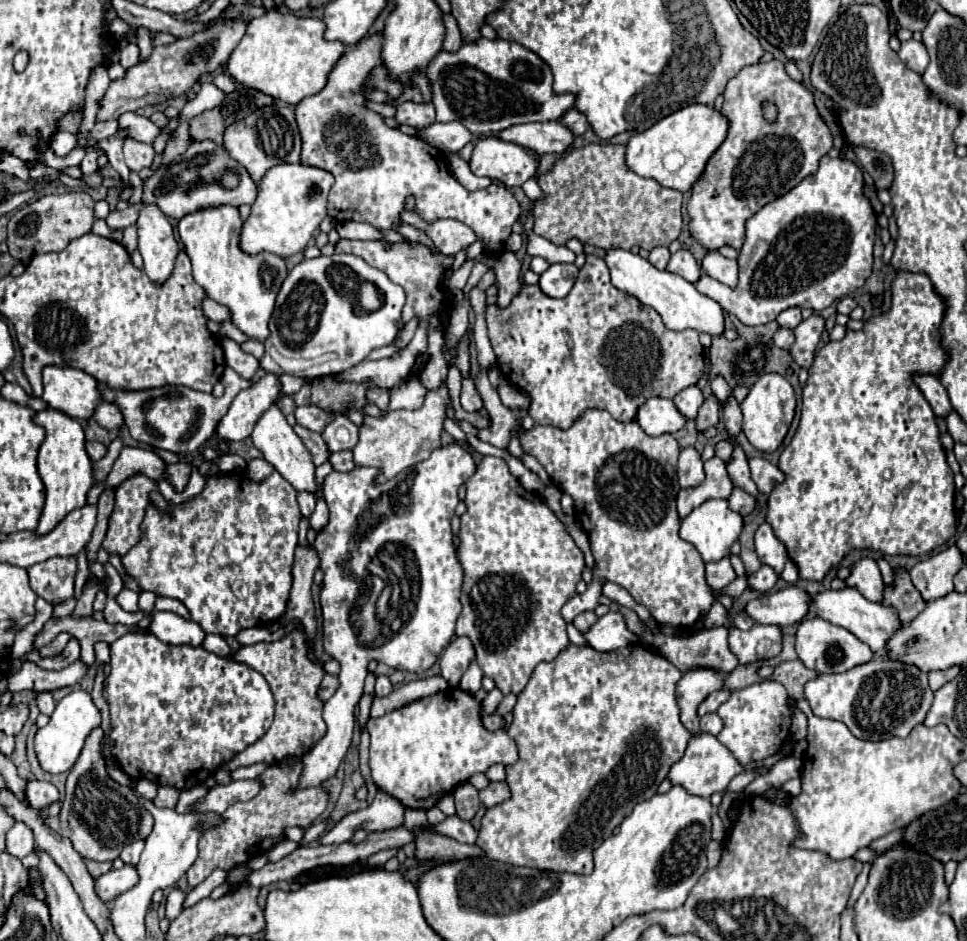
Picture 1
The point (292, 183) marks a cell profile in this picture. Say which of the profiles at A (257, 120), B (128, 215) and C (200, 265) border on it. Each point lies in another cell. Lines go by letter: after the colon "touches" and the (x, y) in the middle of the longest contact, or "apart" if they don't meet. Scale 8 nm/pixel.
A: touches (275, 166)
B: touches (257, 193)
C: touches (257, 252)

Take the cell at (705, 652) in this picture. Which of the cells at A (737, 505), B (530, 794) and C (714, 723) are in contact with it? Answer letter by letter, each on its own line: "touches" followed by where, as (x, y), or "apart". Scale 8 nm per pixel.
A: apart
B: touches (672, 663)
C: apart

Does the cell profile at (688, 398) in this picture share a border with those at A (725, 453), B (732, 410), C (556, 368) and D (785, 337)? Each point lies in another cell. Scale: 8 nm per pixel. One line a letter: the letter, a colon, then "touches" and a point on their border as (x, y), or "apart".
A: apart
B: apart
C: touches (683, 390)
D: apart

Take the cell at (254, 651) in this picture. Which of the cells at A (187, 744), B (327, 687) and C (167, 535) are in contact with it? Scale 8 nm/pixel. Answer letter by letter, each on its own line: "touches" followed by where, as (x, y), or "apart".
A: touches (273, 710)
B: touches (318, 689)
C: touches (291, 582)

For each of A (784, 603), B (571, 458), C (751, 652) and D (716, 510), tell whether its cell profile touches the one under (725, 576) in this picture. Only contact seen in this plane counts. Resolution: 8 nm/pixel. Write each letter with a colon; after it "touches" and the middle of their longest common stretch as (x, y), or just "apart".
A: apart
B: touches (707, 578)
C: apart
D: touches (717, 560)

